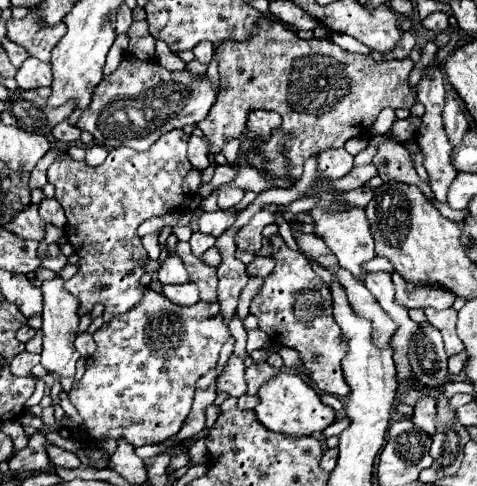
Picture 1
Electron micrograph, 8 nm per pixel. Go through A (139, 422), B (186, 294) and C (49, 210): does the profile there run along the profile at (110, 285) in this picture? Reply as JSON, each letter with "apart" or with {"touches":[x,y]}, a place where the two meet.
{"A":{"touches":[130,308]},"B":"apart","C":{"touches":[62,209]}}

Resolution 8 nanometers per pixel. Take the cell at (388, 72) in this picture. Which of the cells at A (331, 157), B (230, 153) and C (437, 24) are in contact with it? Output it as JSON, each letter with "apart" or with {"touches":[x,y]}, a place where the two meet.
{"A":{"touches":[330,148]},"B":{"touches":[226,140]},"C":"apart"}

